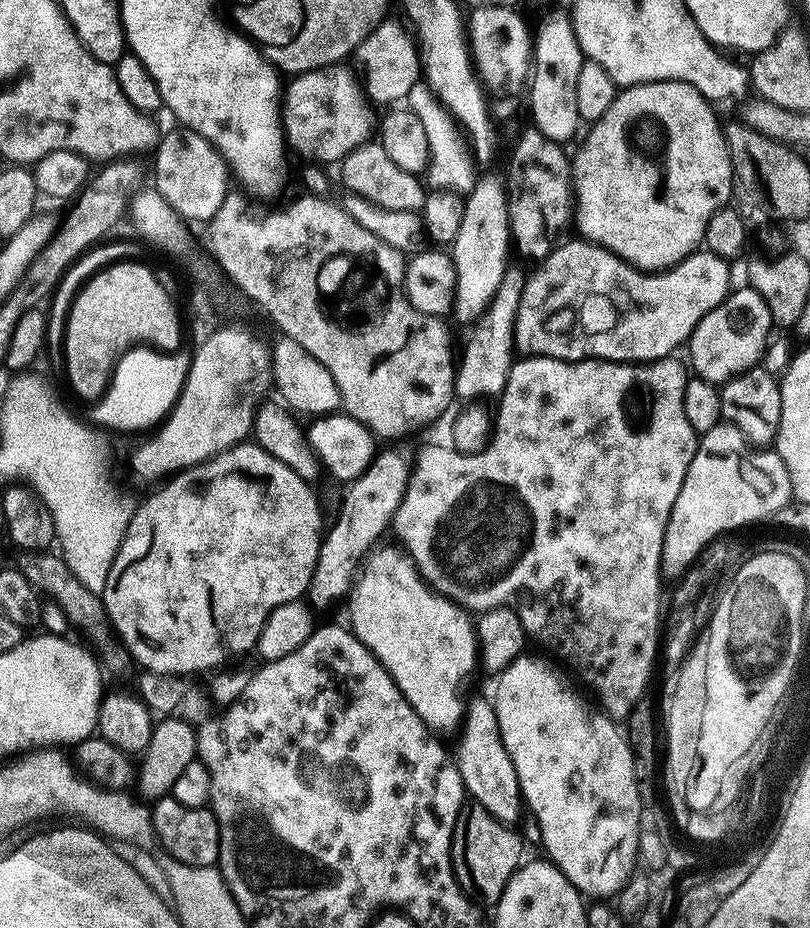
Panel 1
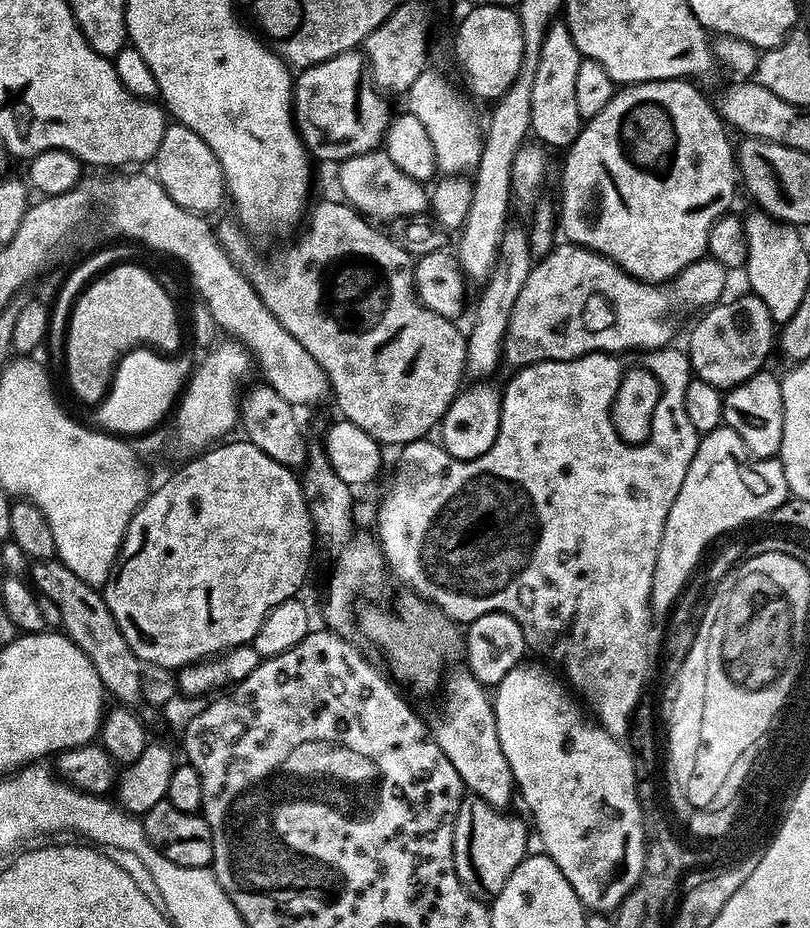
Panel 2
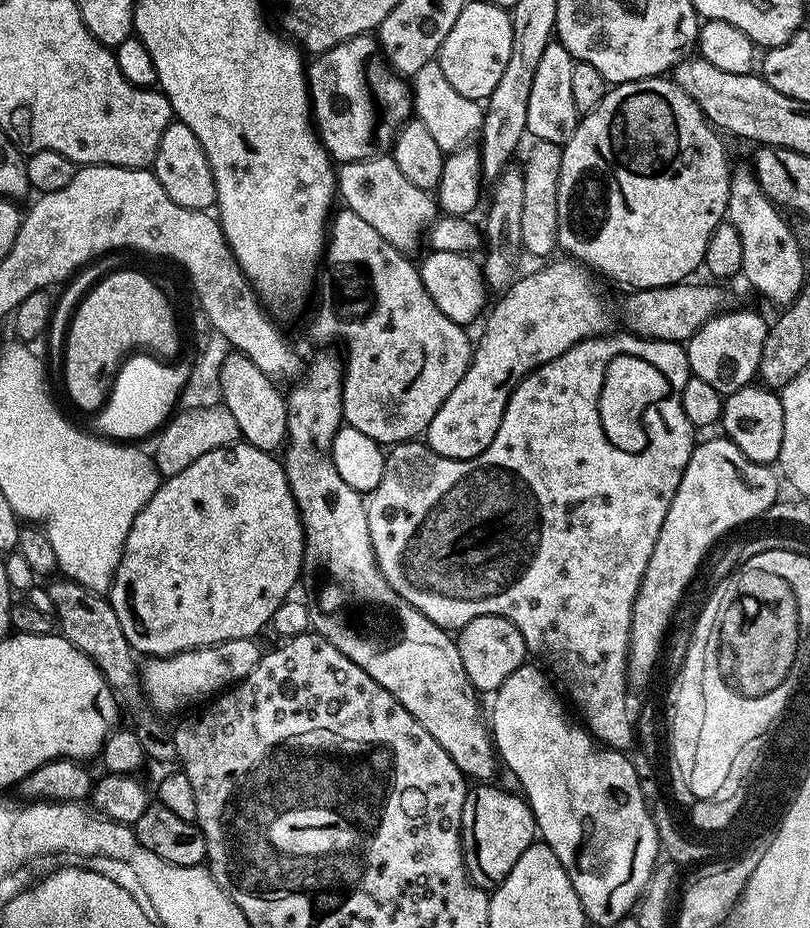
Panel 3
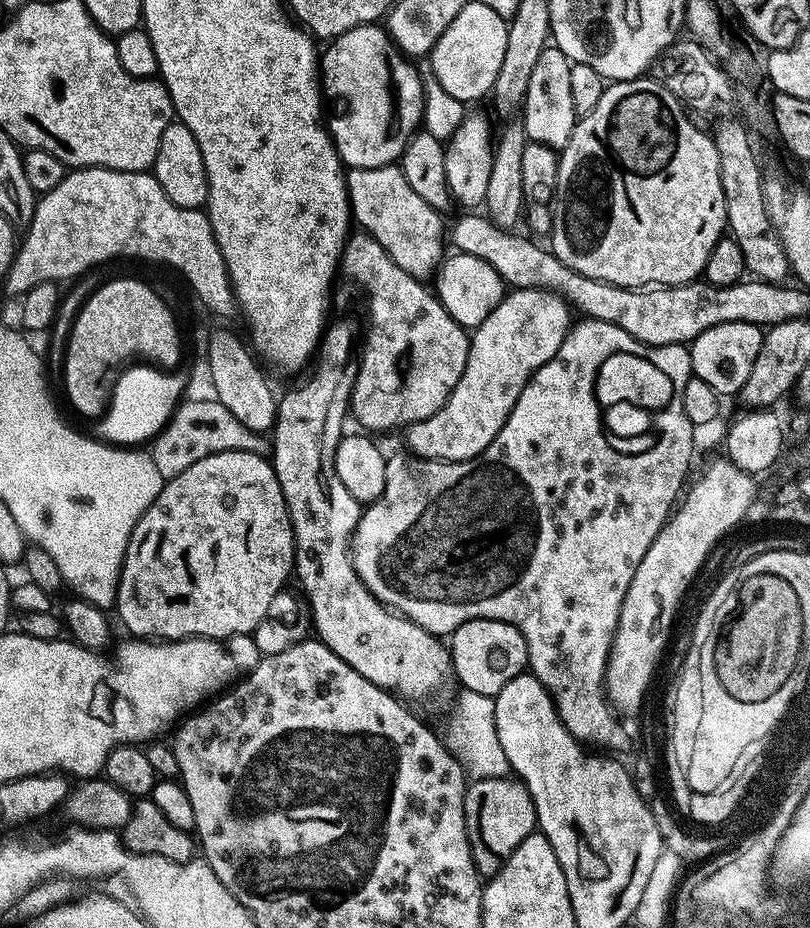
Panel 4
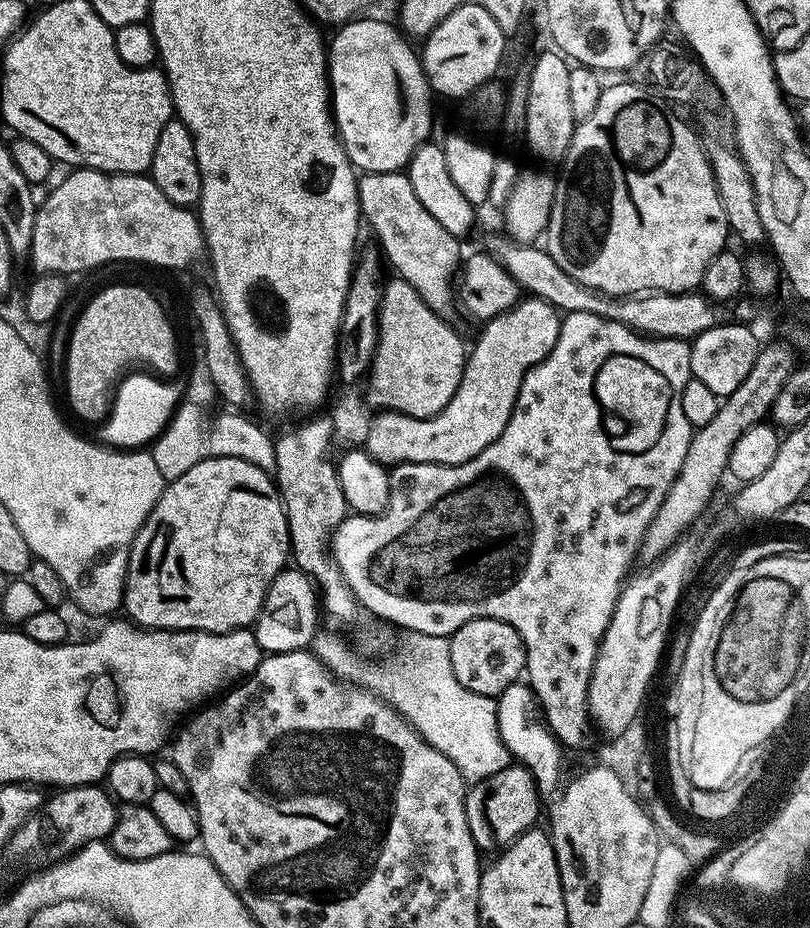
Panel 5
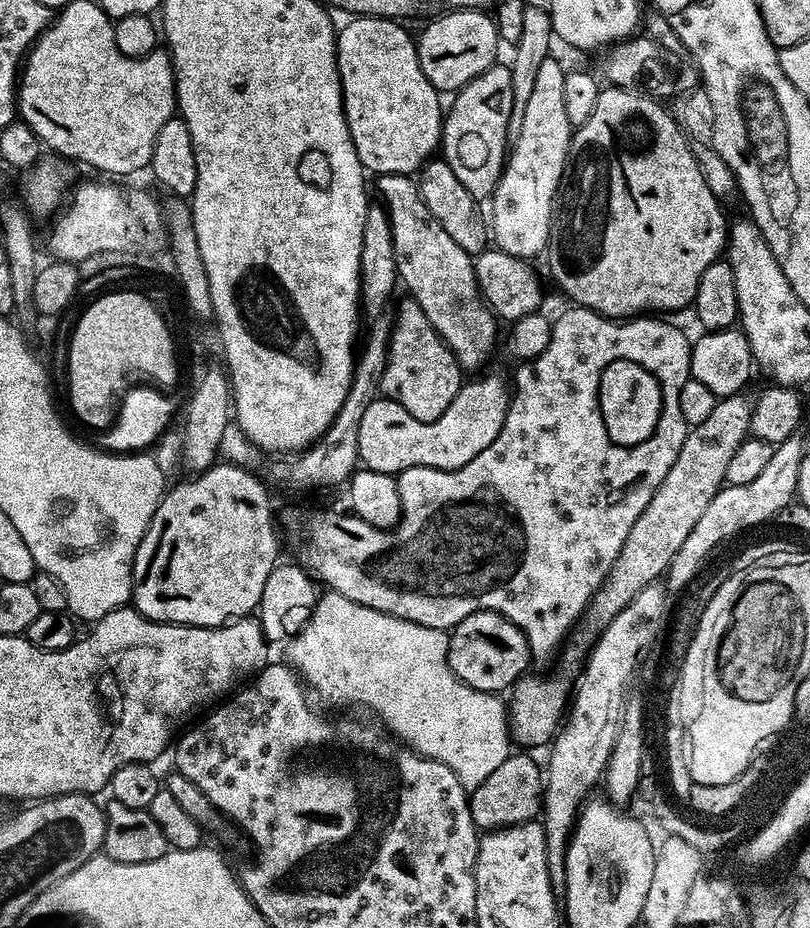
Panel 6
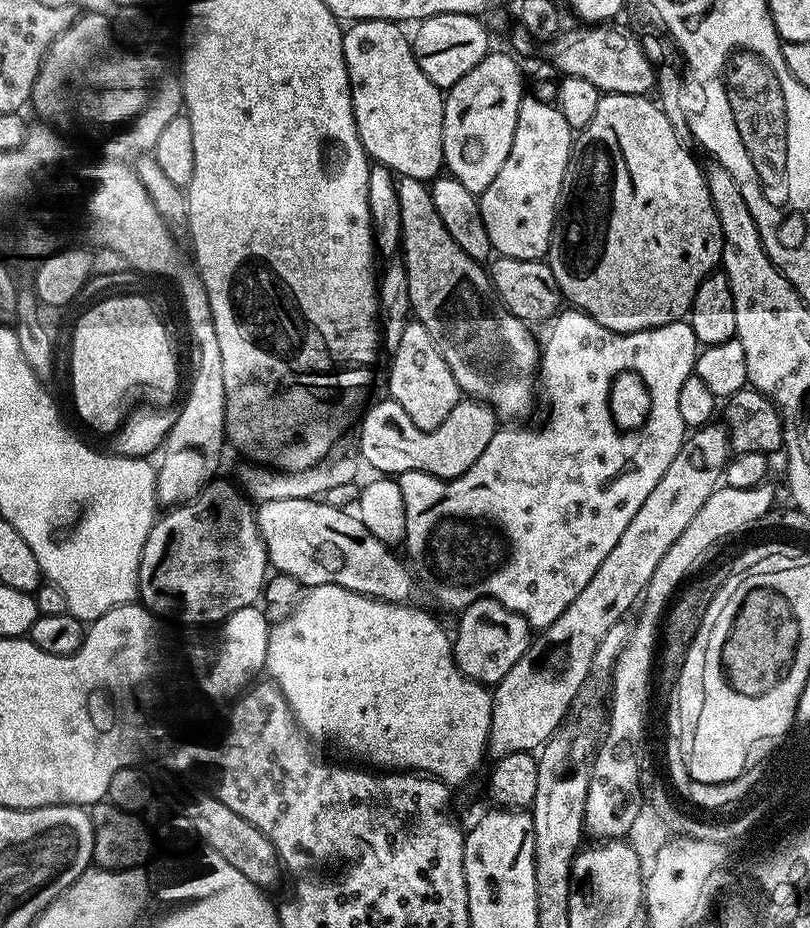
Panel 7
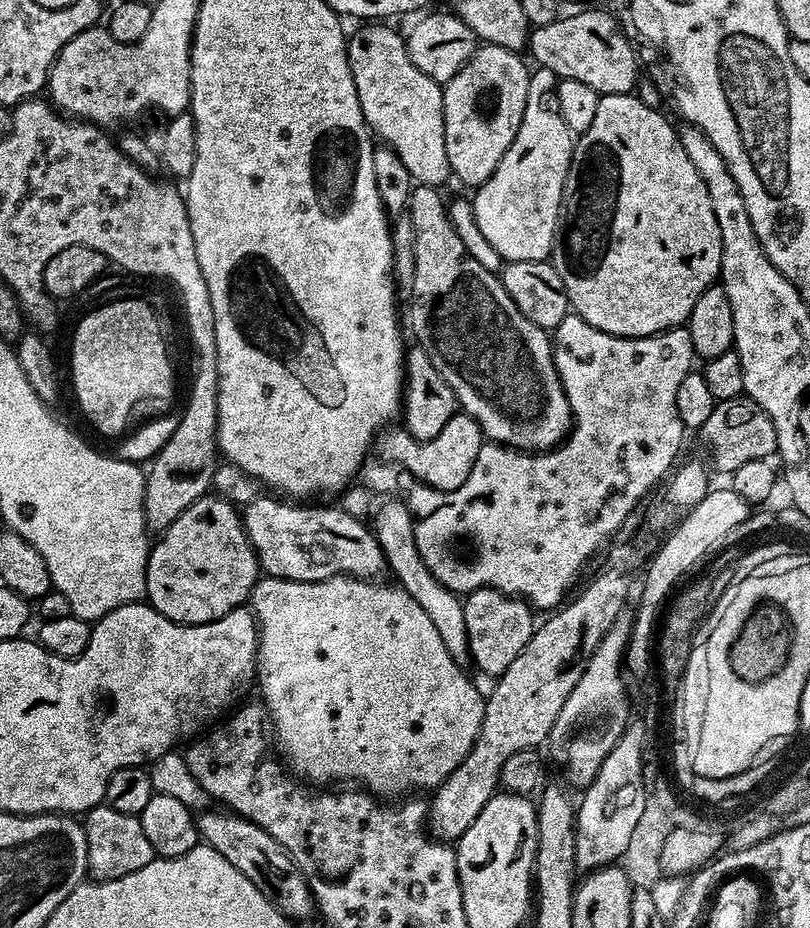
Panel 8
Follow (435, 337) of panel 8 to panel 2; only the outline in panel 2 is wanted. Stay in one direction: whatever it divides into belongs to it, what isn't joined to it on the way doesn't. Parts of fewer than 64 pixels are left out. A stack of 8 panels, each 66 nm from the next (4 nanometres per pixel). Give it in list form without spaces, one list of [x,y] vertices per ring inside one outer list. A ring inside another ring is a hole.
[[[383,150],[351,156],[339,161],[338,168],[340,168],[340,188],[344,191],[343,199],[356,211],[364,213],[365,217],[375,218],[377,221],[400,222],[407,217],[418,216],[429,211],[429,189],[421,181],[410,178],[410,174],[402,174],[402,170],[398,170],[398,166],[394,166],[394,162],[390,162],[390,158]]]

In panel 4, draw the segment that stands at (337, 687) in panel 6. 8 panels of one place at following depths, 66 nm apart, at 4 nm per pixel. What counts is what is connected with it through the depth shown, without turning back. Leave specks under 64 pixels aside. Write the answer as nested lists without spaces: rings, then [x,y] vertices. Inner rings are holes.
[[[467,690],[461,691],[447,713],[446,719],[448,725],[445,726],[444,732],[442,731],[444,747],[462,765],[469,777],[485,780],[509,775],[506,750],[502,750],[498,742],[496,702],[493,697],[474,694]]]

